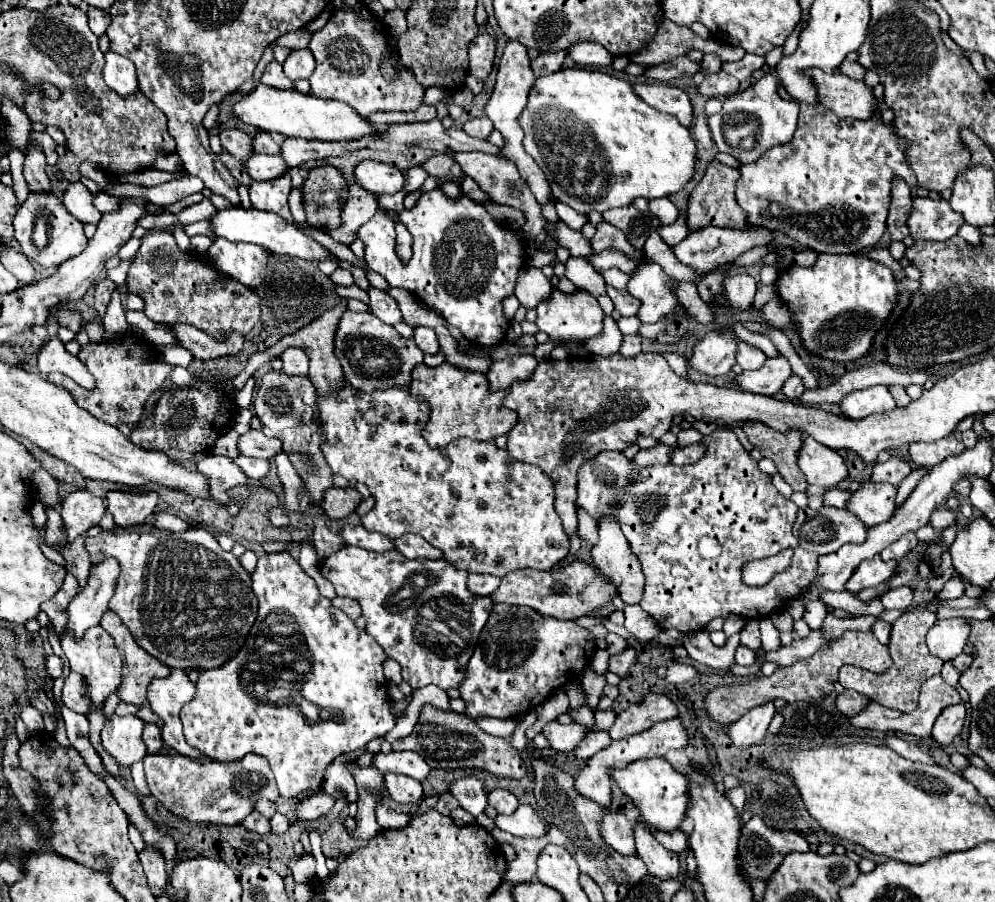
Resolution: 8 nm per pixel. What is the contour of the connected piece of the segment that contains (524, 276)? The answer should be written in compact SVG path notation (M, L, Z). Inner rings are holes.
M525 266L519 272L517 286L515 286L515 296L519 298L521 306L535 308L539 302L550 297L552 290L553 284L551 284L551 280L539 268Z

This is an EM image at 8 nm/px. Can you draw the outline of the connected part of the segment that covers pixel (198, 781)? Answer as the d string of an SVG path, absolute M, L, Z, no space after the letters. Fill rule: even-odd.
M147 754L143 764L151 794L173 814L191 822L235 824L253 812L259 798L273 802L279 798L271 768L267 760L257 754L247 754L237 762L209 760L195 766L193 760L183 754Z

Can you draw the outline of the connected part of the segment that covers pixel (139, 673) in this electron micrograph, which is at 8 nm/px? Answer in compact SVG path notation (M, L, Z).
M107 610L103 614L101 626L113 636L123 658L123 682L119 688L119 698L129 704L143 704L149 682L153 678L169 676L171 668L147 656L147 652L135 644L131 632L127 632L127 626L119 620L119 616L115 616L115 612Z

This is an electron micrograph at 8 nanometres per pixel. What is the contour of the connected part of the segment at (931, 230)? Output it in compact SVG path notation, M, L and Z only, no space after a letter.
M915 198L907 220L915 240L949 240L963 224L963 216L951 210L947 200Z

